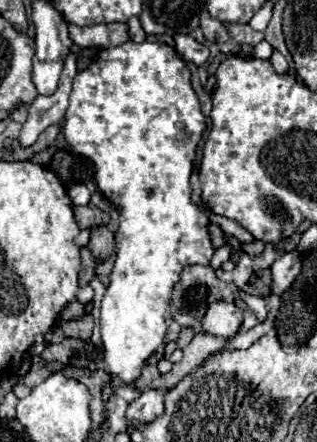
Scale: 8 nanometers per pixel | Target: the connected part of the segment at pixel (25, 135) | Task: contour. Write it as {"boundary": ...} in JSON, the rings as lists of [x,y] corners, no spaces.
{"boundary":[[[68,55],[64,63],[64,71],[60,75],[60,83],[54,95],[48,97],[36,97],[34,103],[30,105],[28,111],[28,121],[22,125],[18,143],[20,147],[30,147],[36,143],[38,135],[48,127],[48,125],[58,125],[68,109],[68,97],[72,89],[72,79],[76,75],[76,57]]]}

